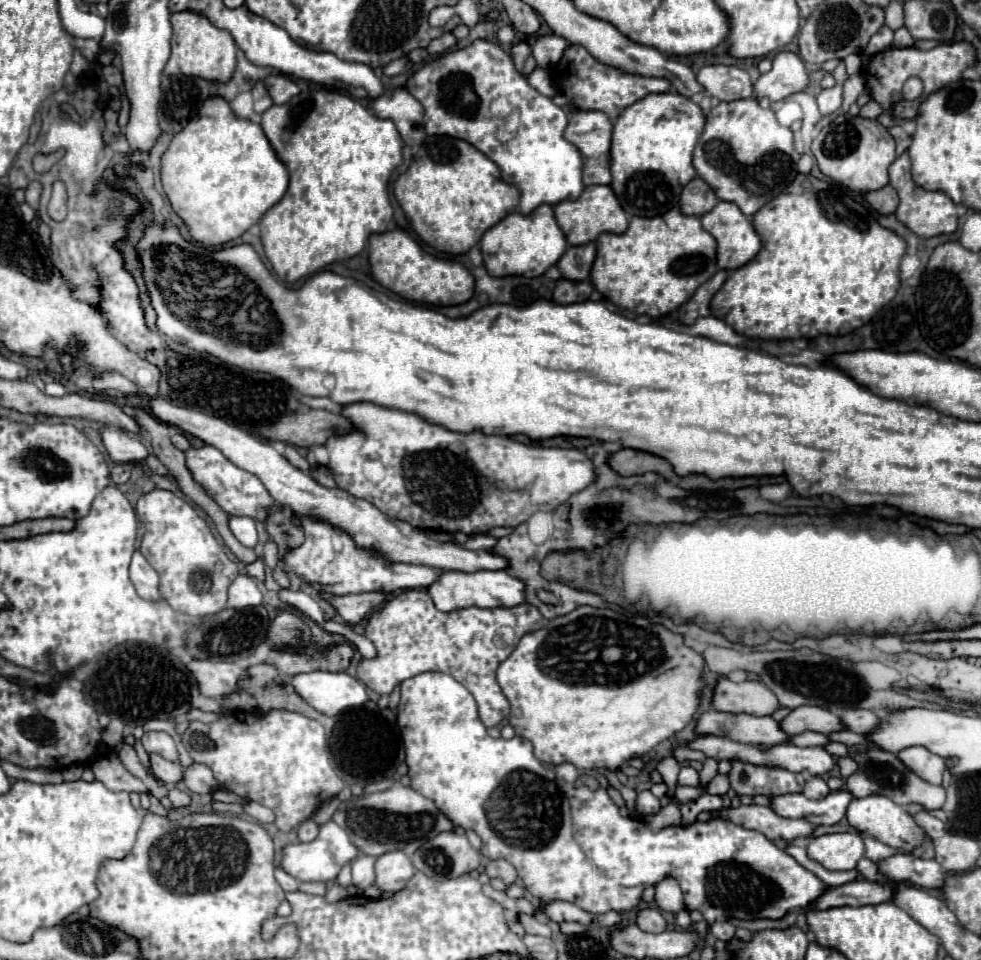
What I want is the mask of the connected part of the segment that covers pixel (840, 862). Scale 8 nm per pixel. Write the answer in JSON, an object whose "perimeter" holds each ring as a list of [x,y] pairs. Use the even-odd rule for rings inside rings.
{"perimeter":[[[823,834],[809,840],[807,854],[827,870],[853,870],[865,854],[861,834]]]}

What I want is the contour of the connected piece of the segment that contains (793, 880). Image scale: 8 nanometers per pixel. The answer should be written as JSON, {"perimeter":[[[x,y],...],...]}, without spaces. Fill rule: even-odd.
{"perimeter":[[[423,672],[421,676],[413,676],[401,682],[401,702],[399,702],[399,710],[397,710],[397,724],[401,728],[401,736],[403,736],[403,744],[405,744],[405,752],[407,752],[407,766],[409,766],[409,778],[411,778],[411,788],[421,792],[425,798],[433,800],[437,804],[437,808],[441,808],[441,812],[445,812],[445,816],[449,816],[449,820],[453,820],[455,826],[461,826],[465,830],[473,830],[481,840],[481,854],[487,856],[489,860],[497,860],[503,858],[507,862],[511,862],[517,872],[519,878],[523,880],[523,886],[527,888],[527,892],[531,892],[535,898],[539,898],[541,902],[551,902],[551,900],[565,900],[571,904],[577,904],[581,910],[587,910],[591,914],[603,914],[603,912],[623,912],[623,910],[631,910],[639,904],[643,888],[645,886],[653,886],[657,884],[661,878],[671,876],[675,878],[681,888],[683,888],[683,896],[685,896],[685,908],[687,910],[699,910],[703,914],[703,918],[713,924],[717,920],[729,920],[729,918],[739,918],[739,920],[753,920],[753,918],[783,918],[789,910],[797,908],[805,908],[809,904],[813,904],[825,890],[827,886],[809,870],[805,870],[801,864],[795,862],[795,858],[791,858],[789,854],[785,854],[779,846],[775,846],[771,840],[767,840],[761,832],[755,830],[747,830],[741,828],[729,820],[721,820],[721,818],[713,818],[709,822],[693,822],[689,826],[667,826],[659,832],[653,832],[645,826],[643,820],[639,818],[631,818],[631,816],[623,816],[619,812],[619,808],[615,806],[615,802],[611,800],[611,796],[607,794],[607,778],[599,772],[599,770],[579,770],[571,764],[545,764],[541,760],[537,760],[533,756],[533,746],[529,740],[515,736],[511,740],[503,740],[503,738],[491,738],[487,734],[487,728],[483,726],[483,722],[479,720],[477,714],[477,704],[473,700],[473,696],[469,694],[469,690],[459,684],[453,676],[443,674],[443,672]],[[581,776],[593,776],[599,782],[597,790],[589,790],[587,786],[579,786],[577,780]]]}

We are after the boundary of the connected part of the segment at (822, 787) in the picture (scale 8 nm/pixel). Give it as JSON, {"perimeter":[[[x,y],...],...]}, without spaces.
{"perimeter":[[[819,776],[809,778],[807,784],[805,784],[805,788],[803,788],[803,794],[805,794],[807,798],[811,798],[811,800],[825,798],[829,792],[831,792],[831,790],[827,788],[827,782],[825,782],[823,778],[819,778]]]}

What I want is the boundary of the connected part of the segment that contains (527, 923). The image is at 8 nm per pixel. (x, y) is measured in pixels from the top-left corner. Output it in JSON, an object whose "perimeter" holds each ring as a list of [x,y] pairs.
{"perimeter":[[[519,914],[519,924],[525,928],[527,934],[539,934],[539,936],[551,936],[551,928],[545,922],[539,922],[533,914]]]}

